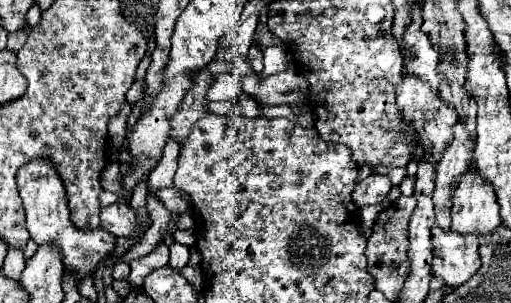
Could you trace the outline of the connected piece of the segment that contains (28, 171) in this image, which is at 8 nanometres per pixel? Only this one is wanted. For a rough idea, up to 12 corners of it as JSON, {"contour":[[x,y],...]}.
{"contour":[[46,160],[16,174],[26,230],[52,246],[78,282],[114,250],[102,228],[70,222],[62,180]]}

